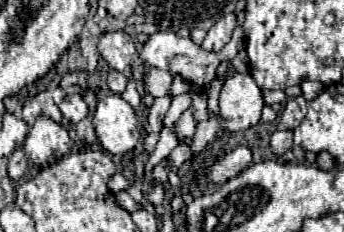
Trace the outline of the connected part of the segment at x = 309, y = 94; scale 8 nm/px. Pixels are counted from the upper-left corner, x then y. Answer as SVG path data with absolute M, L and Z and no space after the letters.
M303 80L301 84L301 92L303 92L303 98L309 102L309 100L313 100L317 94L321 94L323 92L323 84L321 82L311 82L311 80Z

